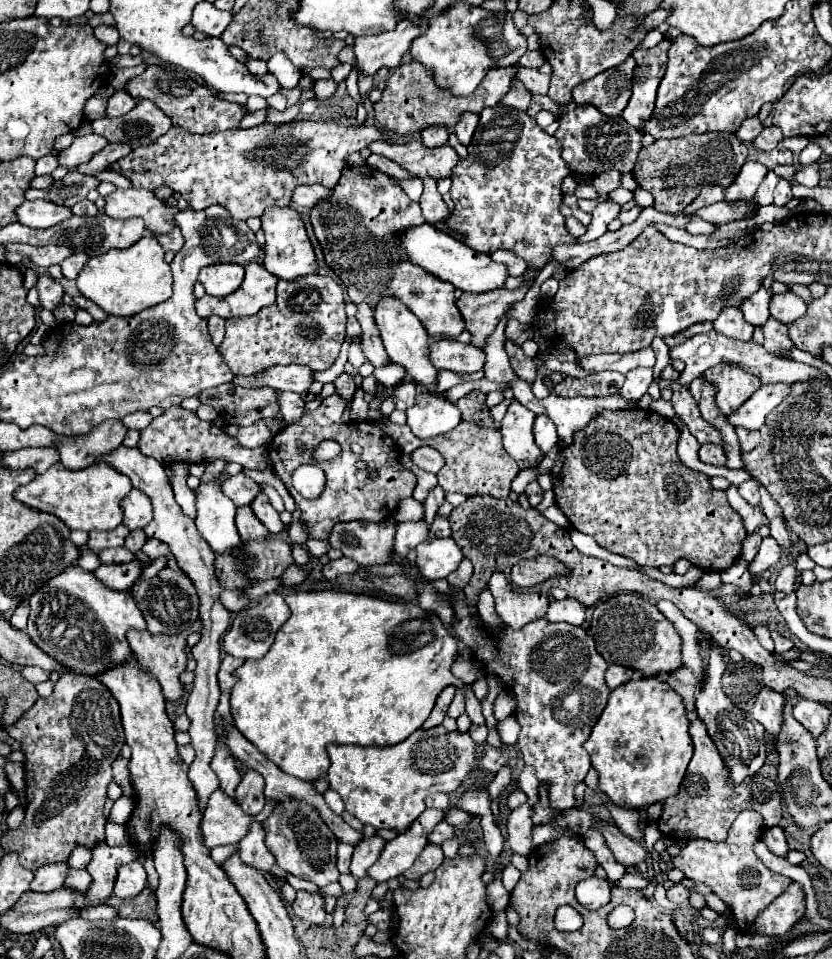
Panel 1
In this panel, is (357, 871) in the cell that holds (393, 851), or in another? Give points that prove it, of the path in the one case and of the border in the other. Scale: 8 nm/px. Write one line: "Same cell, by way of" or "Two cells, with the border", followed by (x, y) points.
Two cells, with the border (367, 875), (370, 866), (373, 866), (380, 857), (380, 852), (384, 849), (387, 841)

